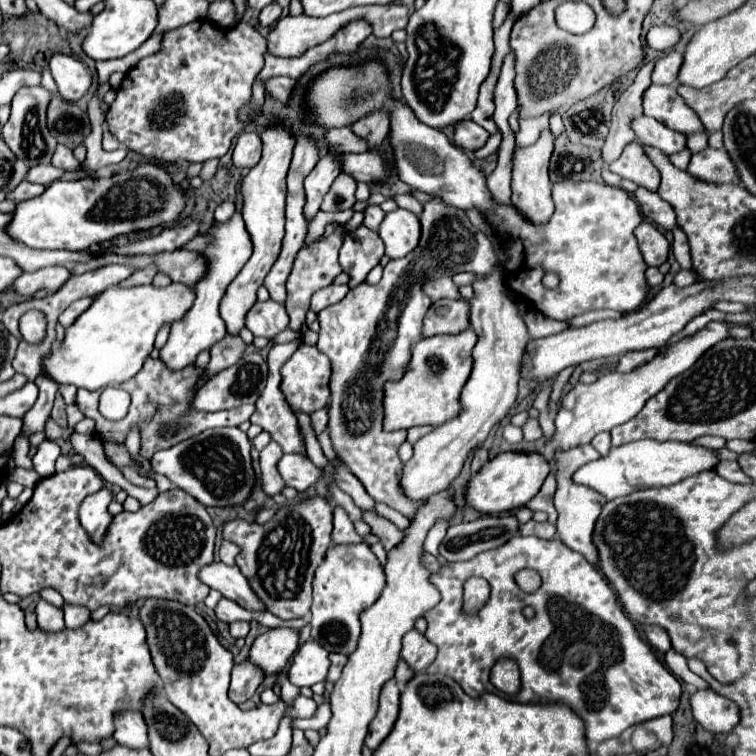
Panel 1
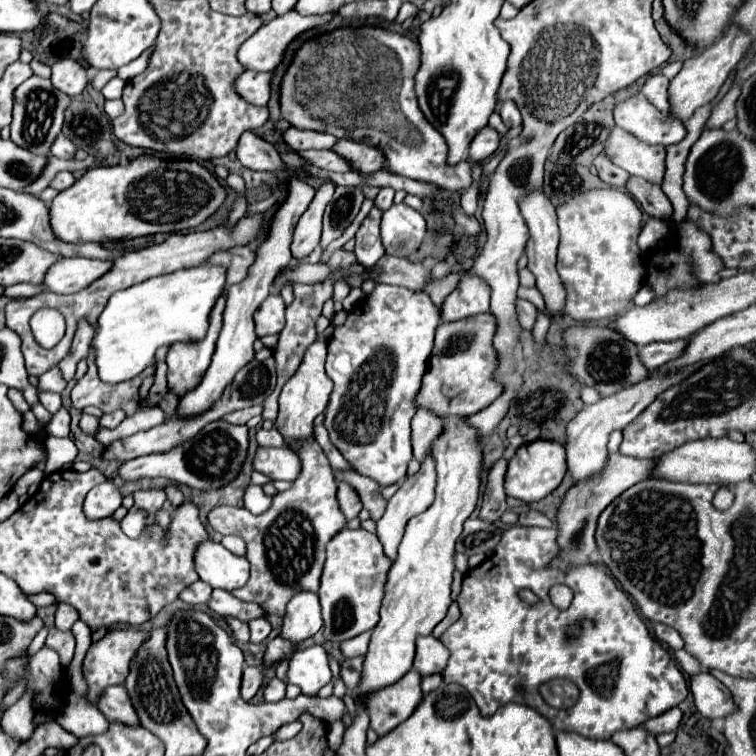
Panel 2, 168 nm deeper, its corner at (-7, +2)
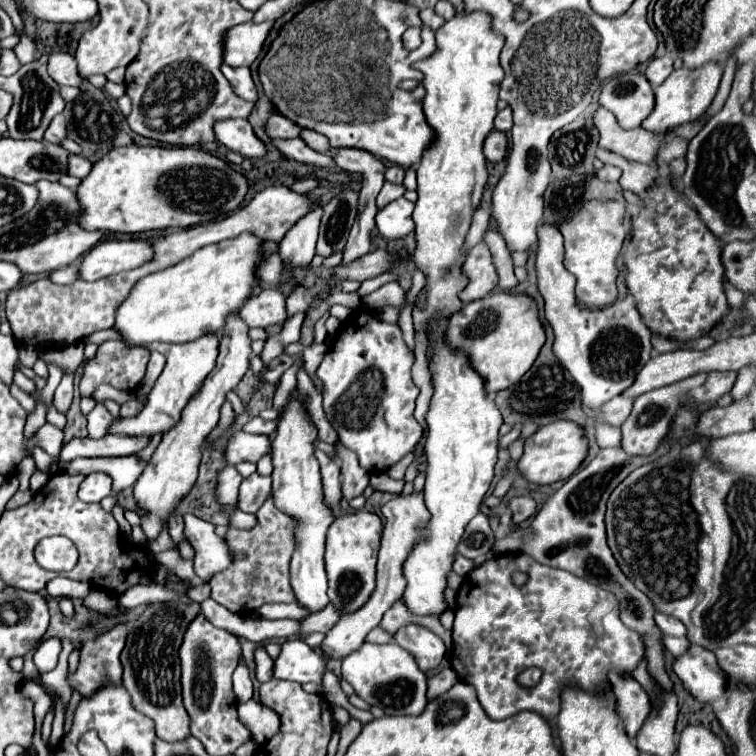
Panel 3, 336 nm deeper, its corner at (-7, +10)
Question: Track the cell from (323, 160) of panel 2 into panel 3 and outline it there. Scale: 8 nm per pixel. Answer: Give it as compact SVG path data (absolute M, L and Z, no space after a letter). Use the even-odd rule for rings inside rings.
M272 139L272 145L284 155L284 157L292 157L300 163L308 163L308 165L320 165L320 167L328 167L334 161L330 161L330 157L316 153L314 149L310 149L306 143L302 143L302 139Z

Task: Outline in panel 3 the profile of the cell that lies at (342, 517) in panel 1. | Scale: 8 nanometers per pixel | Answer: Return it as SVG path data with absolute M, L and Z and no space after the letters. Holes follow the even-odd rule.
M340 441L334 443L334 449L336 449L336 455L338 459L342 461L342 497L344 499L352 499L352 497L358 497L364 493L366 485L368 485L368 471L360 467L358 463L358 455L352 453L350 449L346 449Z

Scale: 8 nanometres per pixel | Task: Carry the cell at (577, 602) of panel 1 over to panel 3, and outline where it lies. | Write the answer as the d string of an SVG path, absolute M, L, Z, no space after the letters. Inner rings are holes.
M524 553L496 555L492 561L466 575L458 589L454 613L454 647L450 653L450 665L460 681L466 681L476 689L478 701L490 719L506 719L520 711L536 711L554 723L560 711L560 689L564 683L584 687L588 691L598 691L600 685L608 685L610 671L632 673L644 655L642 637L622 625L618 617L618 601L614 601L610 593L568 571L540 565ZM514 571L524 571L528 575L524 587L516 587L512 583ZM528 667L542 667L544 671L542 681L536 687L522 687L516 681L516 677Z

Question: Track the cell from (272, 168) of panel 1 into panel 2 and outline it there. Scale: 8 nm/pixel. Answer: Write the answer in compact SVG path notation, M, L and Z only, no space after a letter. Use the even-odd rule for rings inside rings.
M290 177L286 183L286 189L288 189L288 195L278 205L276 213L272 215L268 235L260 243L260 247L256 249L256 259L254 259L254 265L250 265L246 279L228 287L228 301L226 301L226 309L224 309L224 327L220 331L216 351L212 355L212 363L210 363L202 383L194 391L186 393L180 399L180 405L178 405L180 413L178 415L192 417L194 413L202 413L202 409L210 409L210 401L214 401L222 395L222 389L234 379L234 373L238 373L238 369L242 369L242 365L246 365L254 359L252 343L256 339L256 333L254 333L252 315L260 307L260 303L270 295L270 285L276 279L278 271L284 269L286 263L292 261L290 243L292 243L294 227L296 227L300 215L306 211L310 199L314 197L314 189L308 183L304 183L300 177Z

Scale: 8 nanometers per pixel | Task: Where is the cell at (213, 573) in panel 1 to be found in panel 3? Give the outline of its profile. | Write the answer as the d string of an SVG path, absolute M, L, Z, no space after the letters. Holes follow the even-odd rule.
M192 513L184 515L184 535L196 551L194 557L194 573L210 581L214 573L220 573L230 565L230 551L222 545L222 539L214 533L214 525L198 519Z

